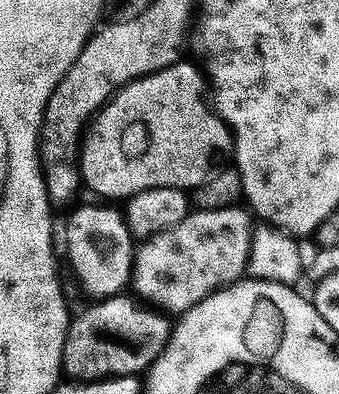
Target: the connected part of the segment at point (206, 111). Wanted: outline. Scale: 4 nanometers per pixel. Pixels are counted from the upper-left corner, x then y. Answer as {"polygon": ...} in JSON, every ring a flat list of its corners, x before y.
{"polygon":[[178,62,161,68,157,72,147,74,143,78,133,80,130,84,124,84,115,93,105,105,99,109,96,116,89,121,81,141,81,151,79,153,79,167,81,170,81,183,87,189,90,188,94,192,94,197,104,198,109,202,124,201,126,197,135,195,140,191,151,190,155,187,173,187,184,190,196,190,203,182,207,182,207,178,213,175,214,171,220,169,222,165,230,159,233,151,233,136,229,133,229,127,222,122,220,116,213,111,210,101,207,99,207,80,202,71,194,64,184,64]]}

